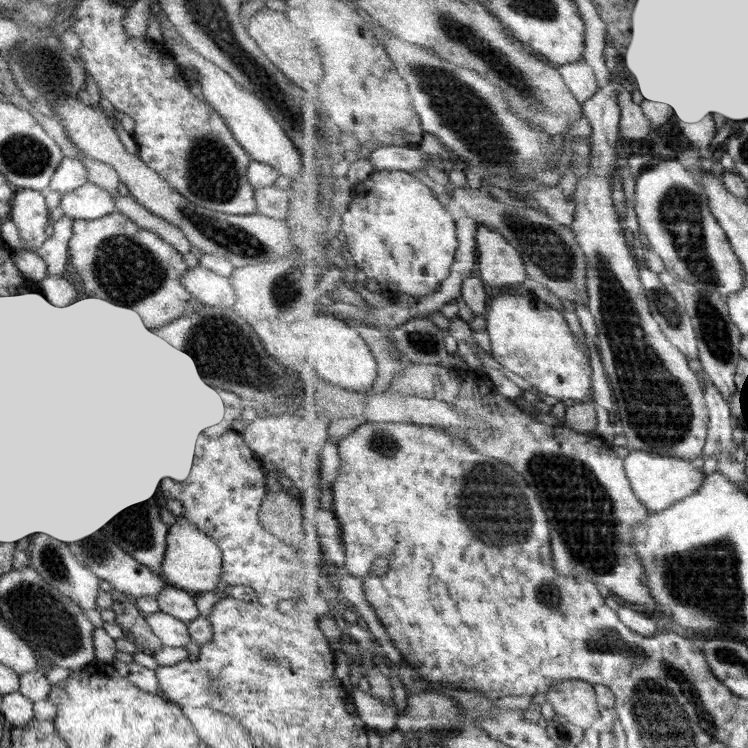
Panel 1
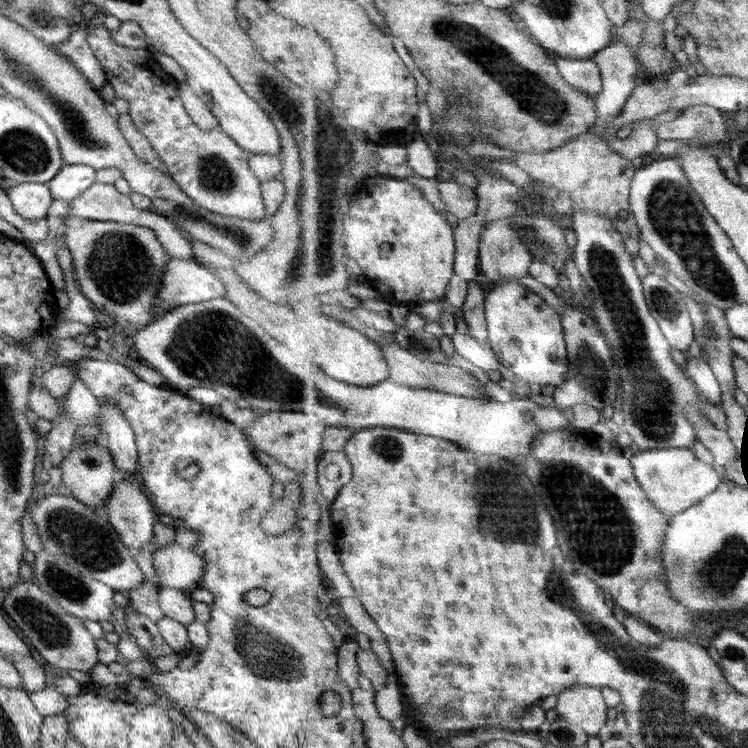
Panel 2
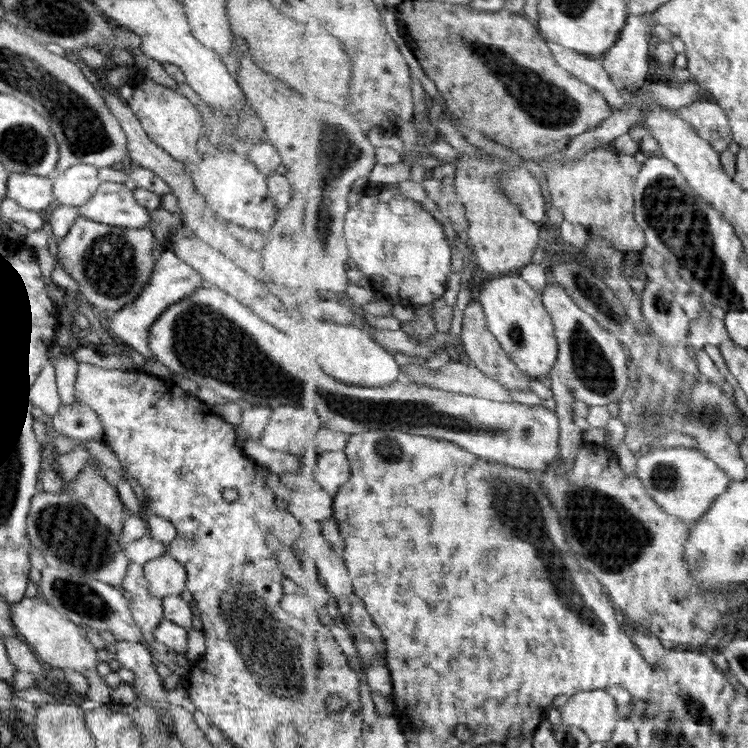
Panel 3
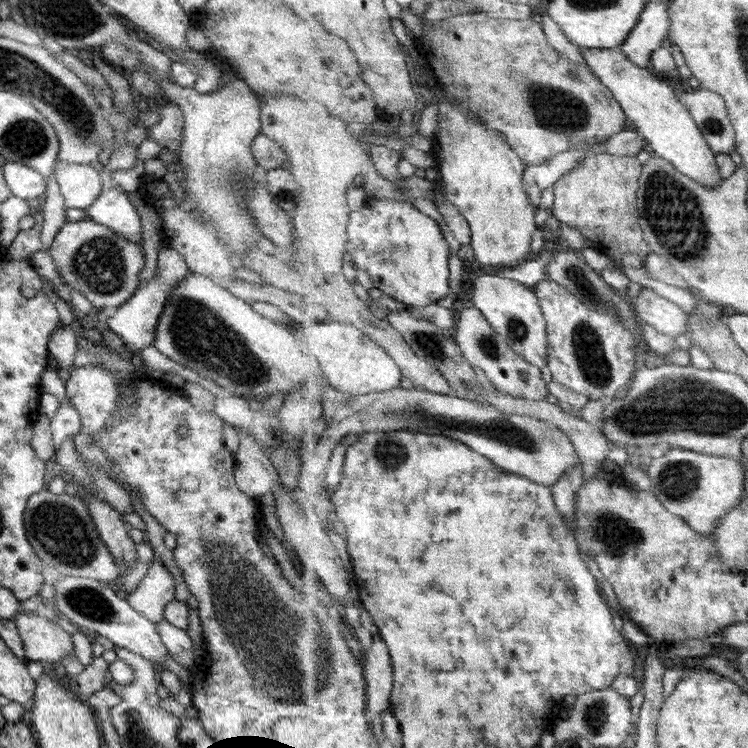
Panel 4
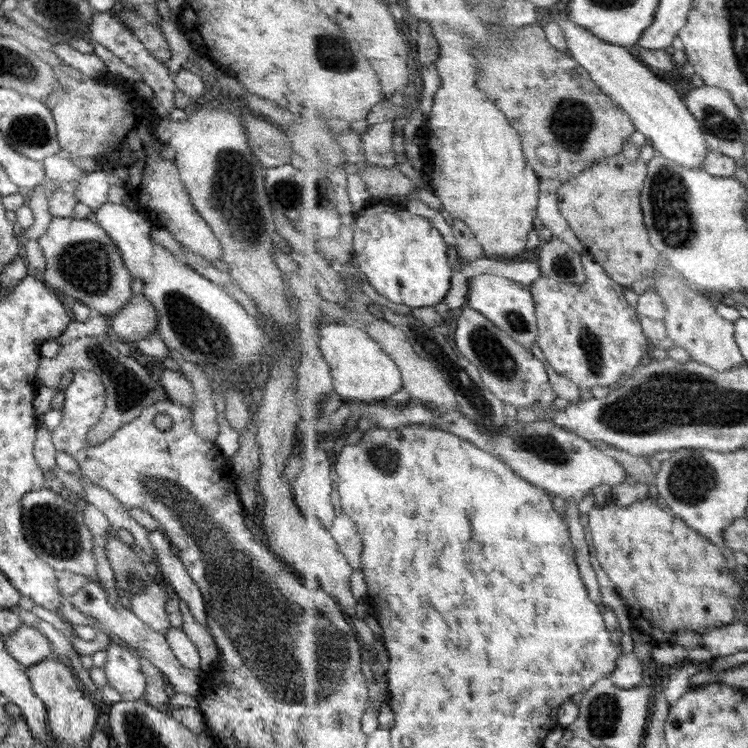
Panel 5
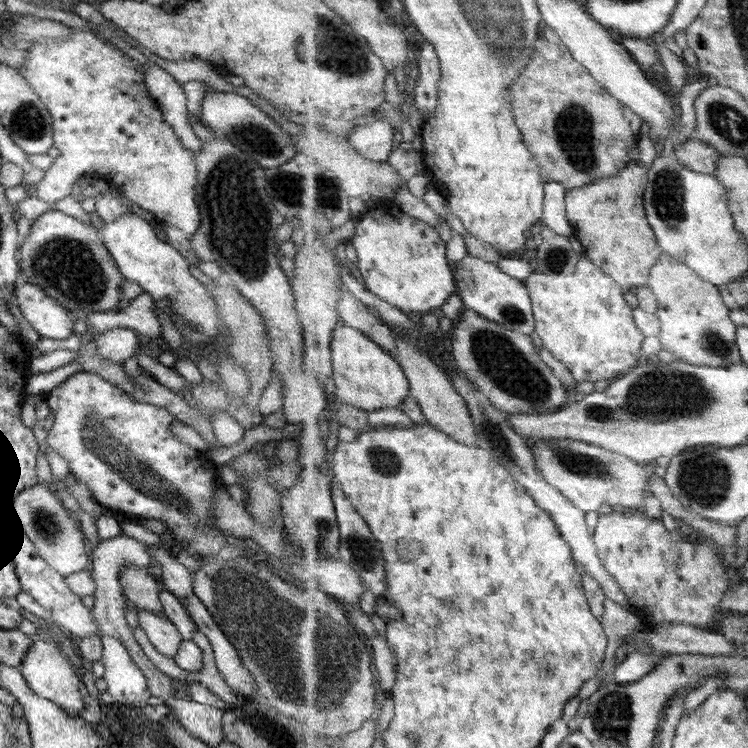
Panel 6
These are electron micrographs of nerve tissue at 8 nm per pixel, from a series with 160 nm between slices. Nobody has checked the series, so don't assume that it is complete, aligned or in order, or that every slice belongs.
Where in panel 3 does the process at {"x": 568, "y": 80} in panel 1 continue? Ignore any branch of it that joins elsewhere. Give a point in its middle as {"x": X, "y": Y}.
{"x": 581, "y": 67}

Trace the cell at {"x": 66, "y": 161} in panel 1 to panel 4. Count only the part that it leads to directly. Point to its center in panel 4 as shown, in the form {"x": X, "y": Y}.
{"x": 80, "y": 186}

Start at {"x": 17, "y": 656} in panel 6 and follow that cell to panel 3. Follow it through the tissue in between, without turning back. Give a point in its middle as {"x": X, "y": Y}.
{"x": 63, "y": 645}

